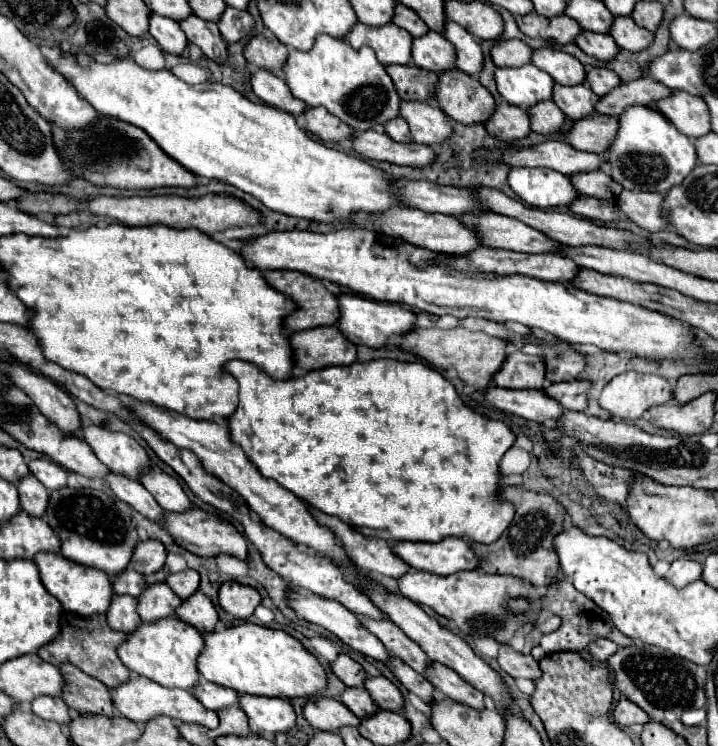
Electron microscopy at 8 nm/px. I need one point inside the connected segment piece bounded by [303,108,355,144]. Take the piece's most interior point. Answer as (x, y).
(327, 127)

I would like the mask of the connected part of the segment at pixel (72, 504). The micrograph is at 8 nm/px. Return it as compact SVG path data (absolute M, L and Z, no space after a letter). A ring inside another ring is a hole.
M103 484L101 488L61 488L49 494L47 522L61 538L61 554L77 564L103 570L111 576L127 570L139 536L131 516L131 508L113 496L113 490Z

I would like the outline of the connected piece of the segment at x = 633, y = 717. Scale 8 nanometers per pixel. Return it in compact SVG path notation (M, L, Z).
M621 698L621 700L615 704L613 718L615 718L615 722L617 722L619 726L647 724L647 722L649 722L649 716L647 716L637 704L633 704L633 702L627 700L627 698Z

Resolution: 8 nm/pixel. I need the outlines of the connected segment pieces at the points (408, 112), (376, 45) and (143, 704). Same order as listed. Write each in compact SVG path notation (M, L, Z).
M401 102L401 116L409 122L413 140L427 146L439 146L449 140L453 126L445 112L423 102Z
M357 24L349 36L345 36L353 48L371 46L377 54L377 60L383 66L391 64L411 64L411 48L413 38L403 28L395 24L387 24L383 28L369 28L365 24Z
M131 676L133 680L121 684L115 688L113 694L113 704L117 712L137 724L147 724L153 720L153 716L169 716L177 722L189 722L189 724L201 724L207 728L217 728L219 726L219 716L213 710L207 710L191 692L187 690L177 690L177 688L161 688L159 684L153 684L153 680L145 680L141 676Z

